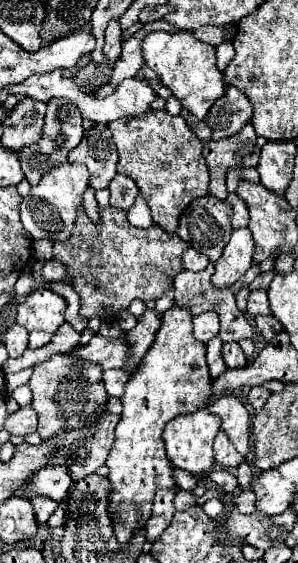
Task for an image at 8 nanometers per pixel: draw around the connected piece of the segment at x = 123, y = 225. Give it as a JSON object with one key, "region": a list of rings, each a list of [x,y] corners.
{"region":[[[79,206],[73,234],[65,242],[53,244],[53,256],[65,266],[65,282],[79,294],[79,314],[87,320],[93,316],[113,318],[133,300],[159,300],[173,288],[173,278],[183,270],[181,256],[189,248],[177,234],[169,234],[157,224],[149,228],[131,226],[127,212],[119,208],[99,208],[99,214],[99,222],[93,222]]]}

